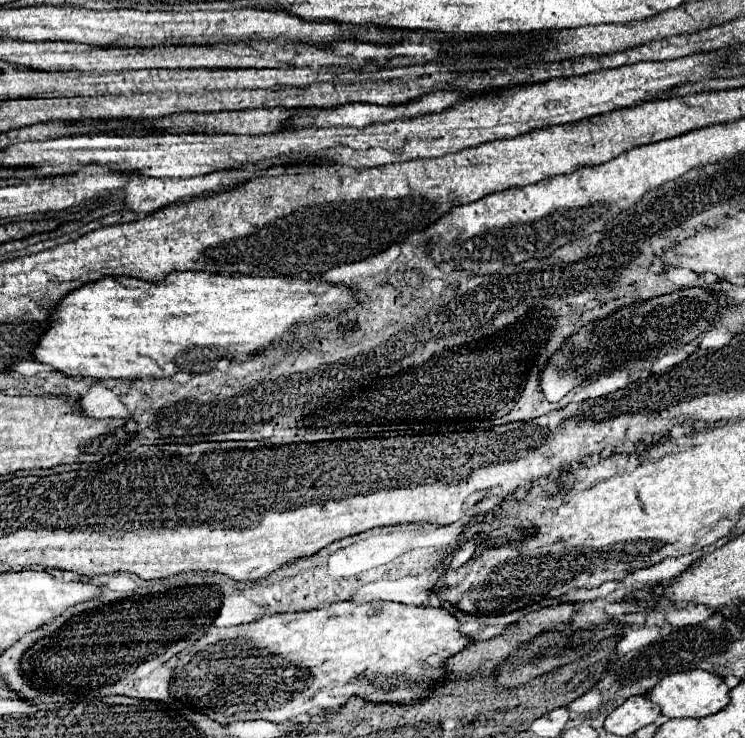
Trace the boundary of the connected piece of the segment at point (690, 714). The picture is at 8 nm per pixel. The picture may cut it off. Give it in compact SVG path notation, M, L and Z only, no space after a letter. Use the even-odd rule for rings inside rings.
M689 670L665 676L649 690L647 698L655 702L667 718L703 718L723 710L729 704L729 688L717 674L705 670Z

